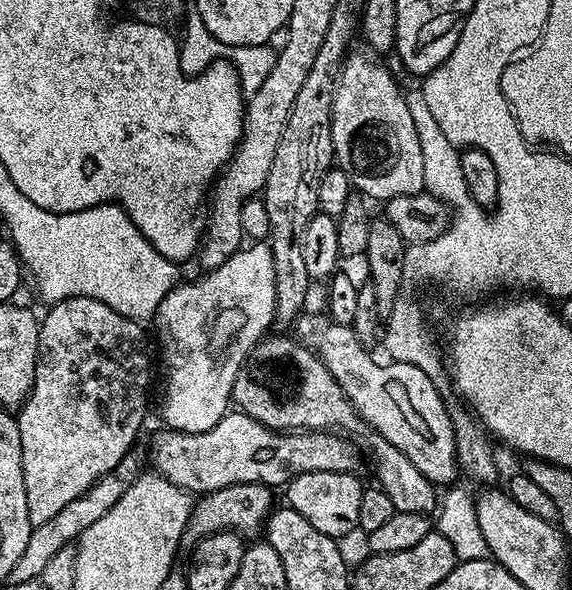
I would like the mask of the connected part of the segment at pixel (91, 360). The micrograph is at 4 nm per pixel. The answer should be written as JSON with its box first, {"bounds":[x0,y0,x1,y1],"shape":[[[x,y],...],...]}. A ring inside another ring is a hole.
{"bounds":[18,298,152,526],"shape":[[[67,298],[55,303],[48,315],[43,315],[40,324],[40,355],[36,365],[36,379],[30,396],[24,401],[24,405],[18,411],[20,423],[20,443],[22,444],[22,472],[26,484],[26,508],[30,512],[30,520],[33,526],[46,524],[57,512],[62,512],[70,500],[78,500],[82,492],[86,492],[102,476],[113,473],[116,467],[125,461],[128,449],[136,442],[140,434],[140,425],[144,422],[144,413],[148,410],[148,381],[152,378],[152,366],[148,363],[148,342],[144,339],[144,330],[139,321],[127,318],[114,308],[102,304],[93,298]]]}

